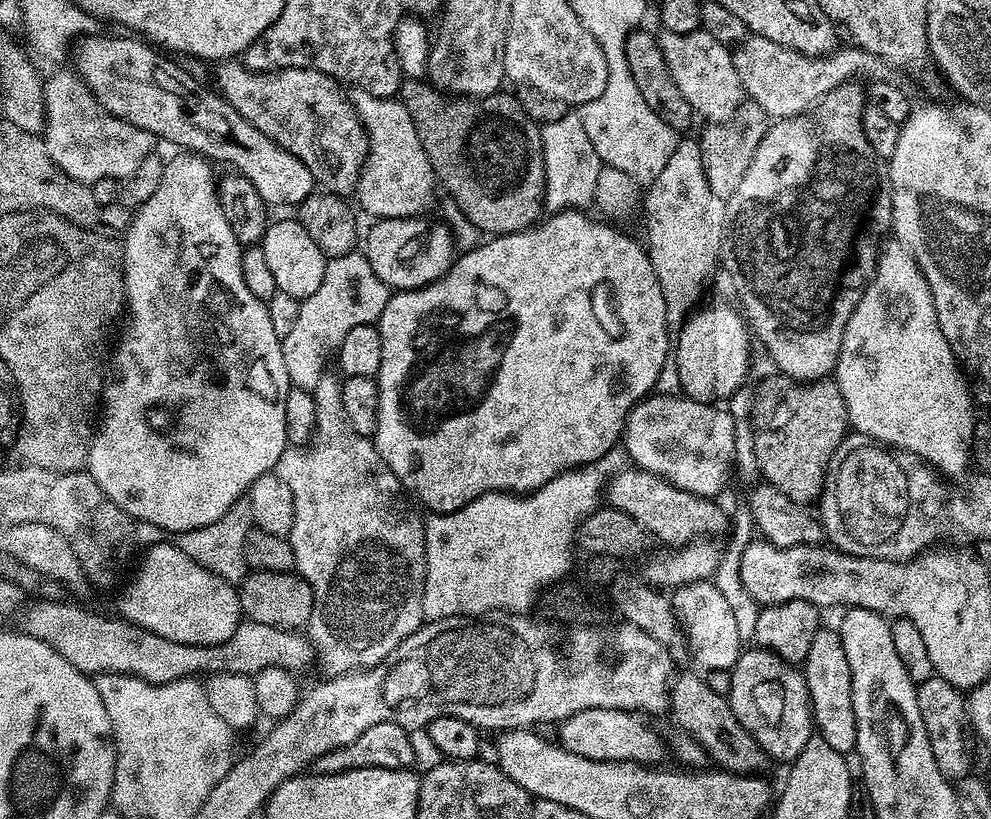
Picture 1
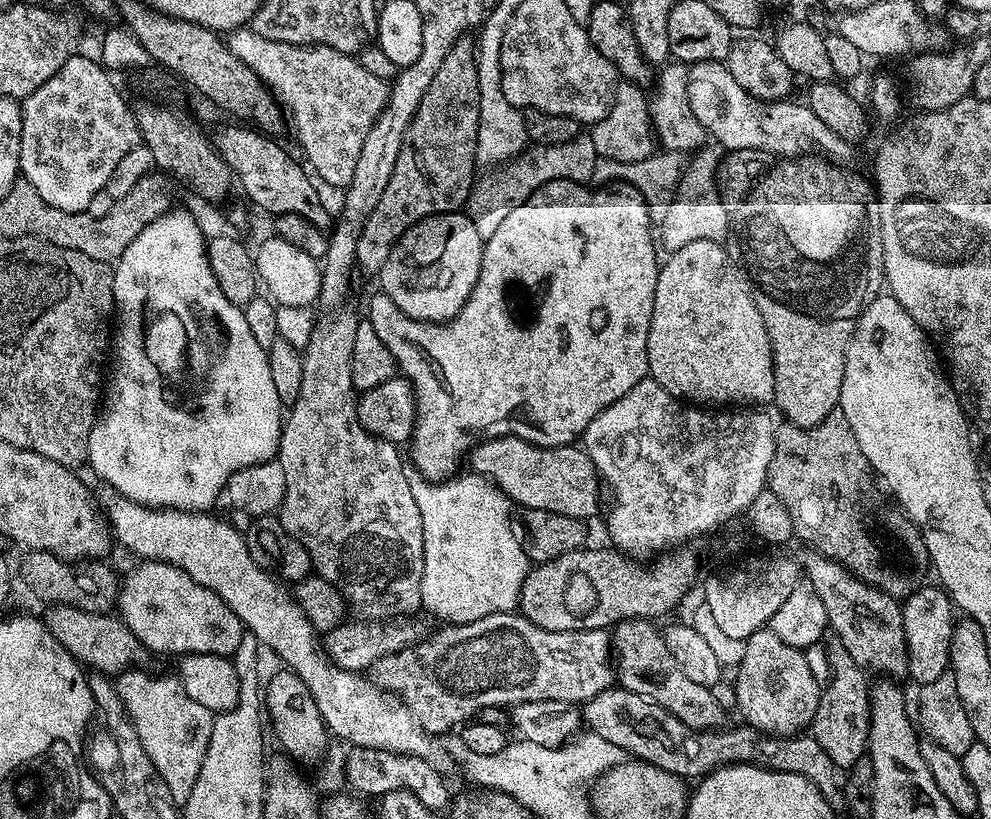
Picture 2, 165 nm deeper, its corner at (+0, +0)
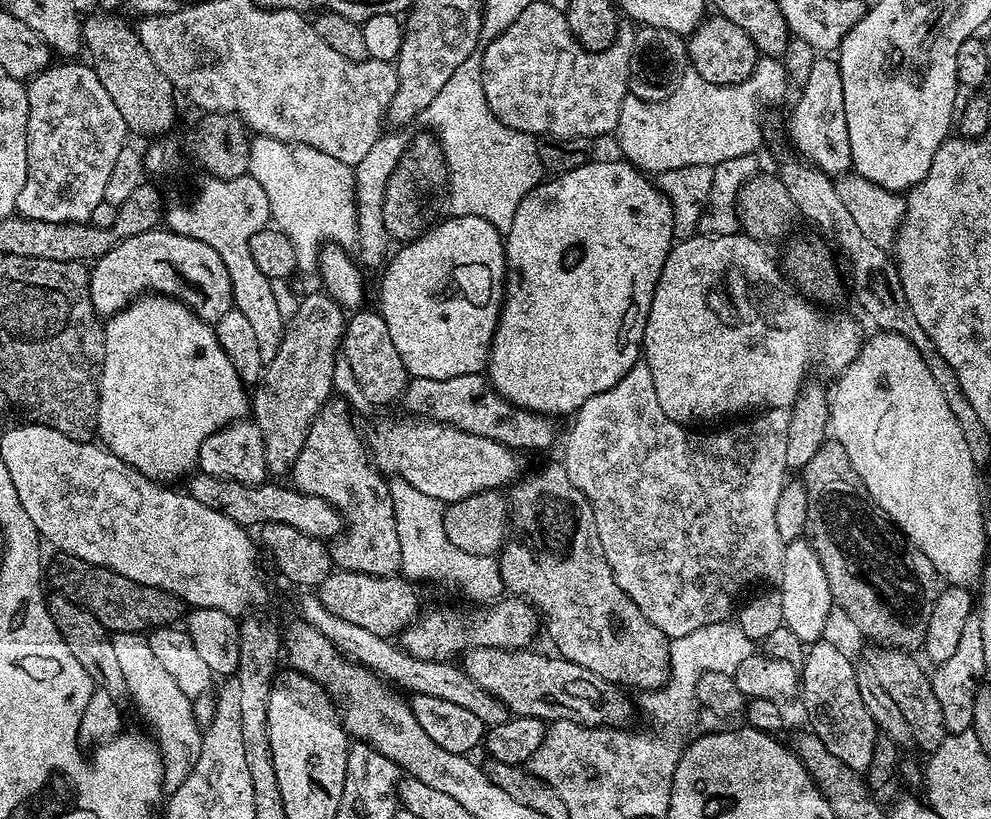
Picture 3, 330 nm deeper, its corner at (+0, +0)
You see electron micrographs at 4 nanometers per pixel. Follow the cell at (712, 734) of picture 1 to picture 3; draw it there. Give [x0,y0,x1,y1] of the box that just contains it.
[498,462,672,690]

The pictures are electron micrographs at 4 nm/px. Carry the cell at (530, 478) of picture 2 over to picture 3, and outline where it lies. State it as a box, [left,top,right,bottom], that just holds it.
[366,418,525,505]

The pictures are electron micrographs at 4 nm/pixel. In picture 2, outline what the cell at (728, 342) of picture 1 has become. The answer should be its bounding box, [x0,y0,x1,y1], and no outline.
[648,240,776,406]

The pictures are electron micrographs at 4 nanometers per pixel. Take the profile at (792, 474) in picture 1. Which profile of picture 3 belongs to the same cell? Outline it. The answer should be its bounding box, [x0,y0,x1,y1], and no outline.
[802,438,942,650]

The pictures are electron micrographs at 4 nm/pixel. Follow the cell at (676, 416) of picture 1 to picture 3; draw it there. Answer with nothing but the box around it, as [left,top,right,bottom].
[562,362,790,641]

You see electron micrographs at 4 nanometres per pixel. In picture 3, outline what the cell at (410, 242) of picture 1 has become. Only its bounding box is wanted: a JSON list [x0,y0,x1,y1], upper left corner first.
[378,216,506,378]

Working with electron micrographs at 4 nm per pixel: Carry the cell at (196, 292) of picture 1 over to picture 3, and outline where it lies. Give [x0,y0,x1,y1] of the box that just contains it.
[96,294,249,482]

